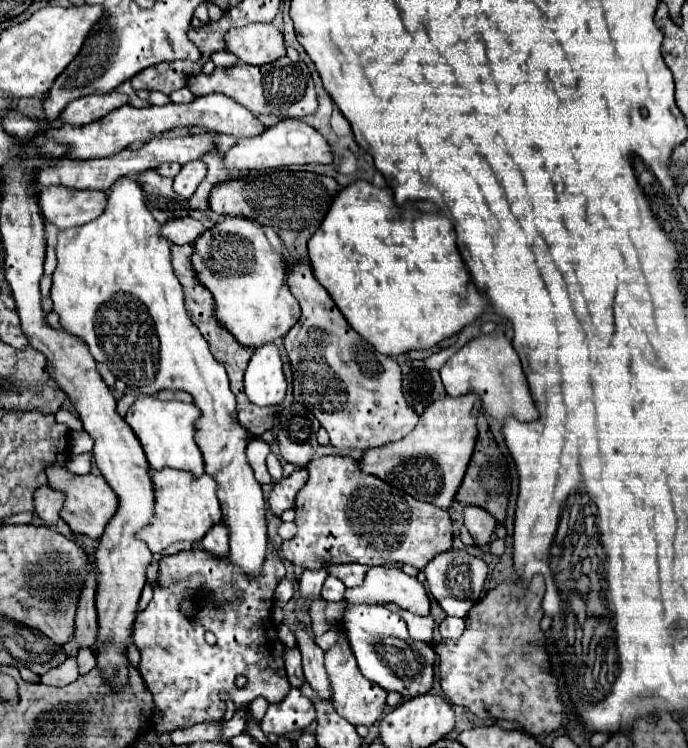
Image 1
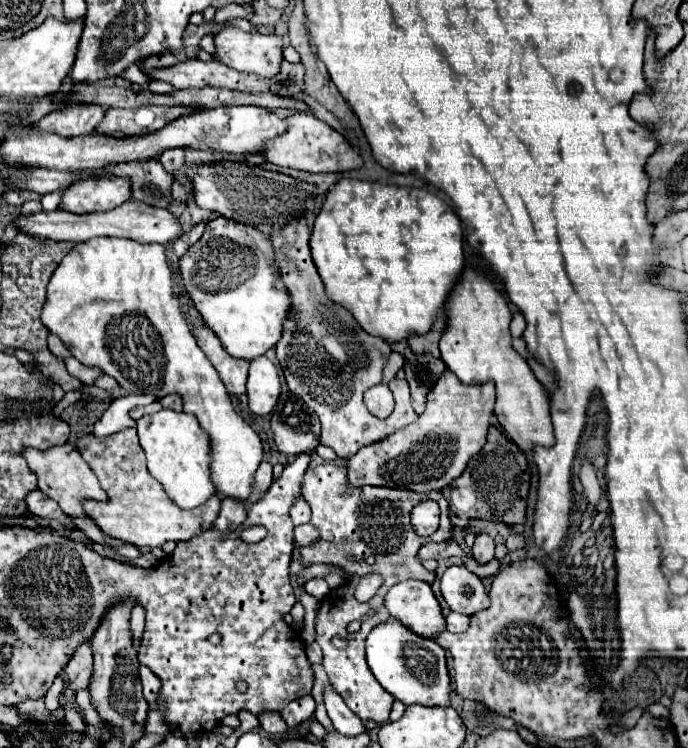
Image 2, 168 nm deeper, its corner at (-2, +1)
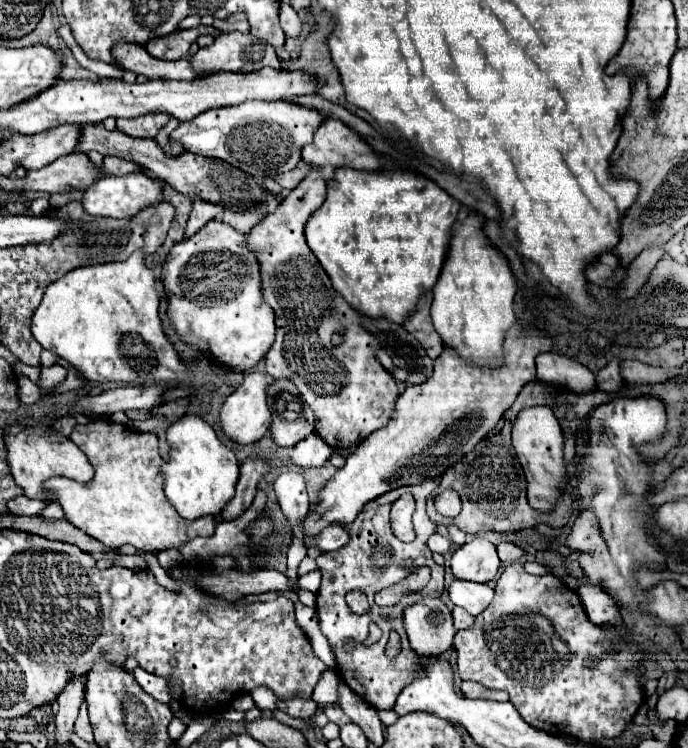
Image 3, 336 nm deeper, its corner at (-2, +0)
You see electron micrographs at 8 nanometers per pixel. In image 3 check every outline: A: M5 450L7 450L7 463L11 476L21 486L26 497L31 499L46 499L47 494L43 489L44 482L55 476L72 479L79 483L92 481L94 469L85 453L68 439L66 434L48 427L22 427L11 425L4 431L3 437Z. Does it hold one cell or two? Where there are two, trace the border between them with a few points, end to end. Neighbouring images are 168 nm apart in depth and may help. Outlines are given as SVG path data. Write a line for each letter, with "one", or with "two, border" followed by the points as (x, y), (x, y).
A: one

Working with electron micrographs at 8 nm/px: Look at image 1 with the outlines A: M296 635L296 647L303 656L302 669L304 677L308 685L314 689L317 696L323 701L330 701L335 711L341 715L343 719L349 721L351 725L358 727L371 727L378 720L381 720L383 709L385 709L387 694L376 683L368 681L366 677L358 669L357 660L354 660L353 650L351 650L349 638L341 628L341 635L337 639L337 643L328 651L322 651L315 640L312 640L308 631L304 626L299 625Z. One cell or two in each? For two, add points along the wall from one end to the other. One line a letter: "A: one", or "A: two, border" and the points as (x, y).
A: two, border (324, 652), (323, 664), (331, 688), (332, 701)

